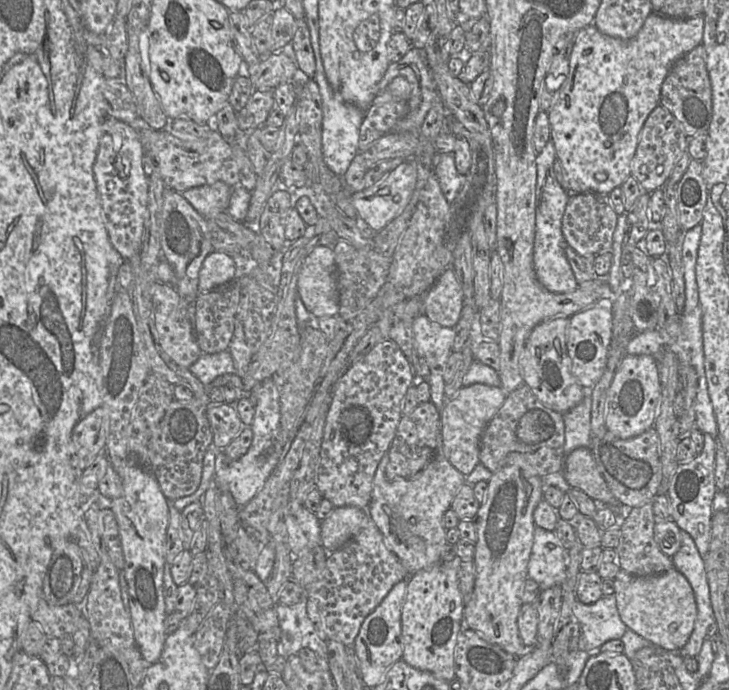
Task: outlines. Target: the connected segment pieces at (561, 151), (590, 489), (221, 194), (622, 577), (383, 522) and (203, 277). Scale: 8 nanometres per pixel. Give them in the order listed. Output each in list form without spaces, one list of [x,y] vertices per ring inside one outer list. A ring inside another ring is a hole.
[[[652,13],[646,18],[638,34],[629,40],[621,40],[607,36],[601,33],[594,25],[584,27],[575,33],[573,43],[568,51],[569,72],[567,78],[563,85],[554,93],[552,104],[547,110],[551,127],[550,140],[553,142],[556,151],[554,172],[557,180],[565,191],[573,193],[593,192],[608,195],[615,188],[620,188],[625,180],[631,176],[630,165],[636,150],[638,135],[648,115],[656,106],[660,105],[659,98],[662,82],[676,60],[696,47],[701,46],[704,27],[705,20],[702,16],[676,19],[666,15]]]
[[[579,447],[566,454],[562,473],[567,483],[597,503],[613,509],[620,504],[602,477],[589,448]]]
[[[224,182],[194,187],[182,192],[182,196],[206,219],[227,211],[232,187]]]
[[[672,569],[659,575],[639,577],[620,570],[613,582],[617,609],[627,628],[659,648],[680,652],[693,631],[697,616],[695,595],[684,575]]]
[[[441,449],[422,472],[410,479],[388,479],[385,476],[388,462],[386,453],[376,470],[371,501],[366,512],[382,534],[387,548],[397,556],[408,574],[412,575],[443,563],[440,561],[447,546],[447,529],[443,526],[442,518],[466,483],[466,476],[445,458]]]
[[[218,251],[209,253],[204,259],[200,272],[199,292],[208,292],[229,284],[235,279],[235,263],[231,256]]]

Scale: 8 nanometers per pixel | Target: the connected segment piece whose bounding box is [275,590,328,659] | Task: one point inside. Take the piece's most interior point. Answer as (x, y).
(297, 631)

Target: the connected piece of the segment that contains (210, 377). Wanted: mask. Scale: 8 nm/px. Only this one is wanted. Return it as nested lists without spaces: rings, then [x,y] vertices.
[[[228,349],[219,353],[201,354],[189,369],[203,385],[211,384],[219,376],[236,374],[234,360]]]

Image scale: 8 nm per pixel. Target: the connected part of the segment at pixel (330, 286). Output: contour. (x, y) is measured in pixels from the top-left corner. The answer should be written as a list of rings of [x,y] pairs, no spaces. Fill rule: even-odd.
[[[317,246],[304,259],[297,281],[297,293],[313,316],[337,316],[340,306],[336,281],[332,247]]]

